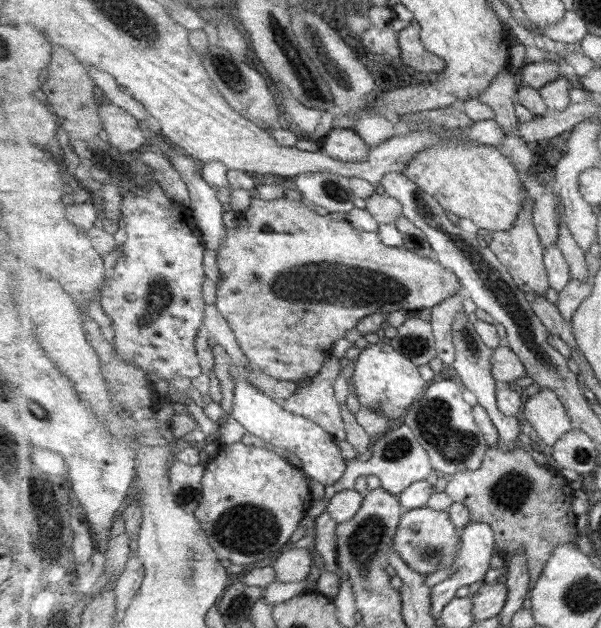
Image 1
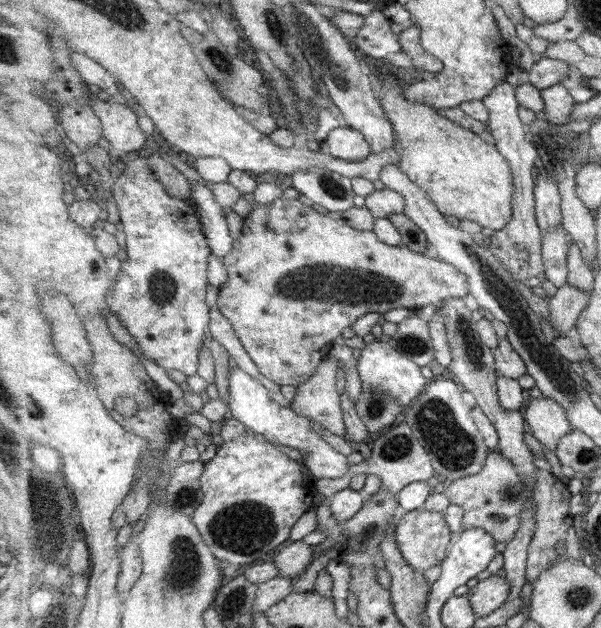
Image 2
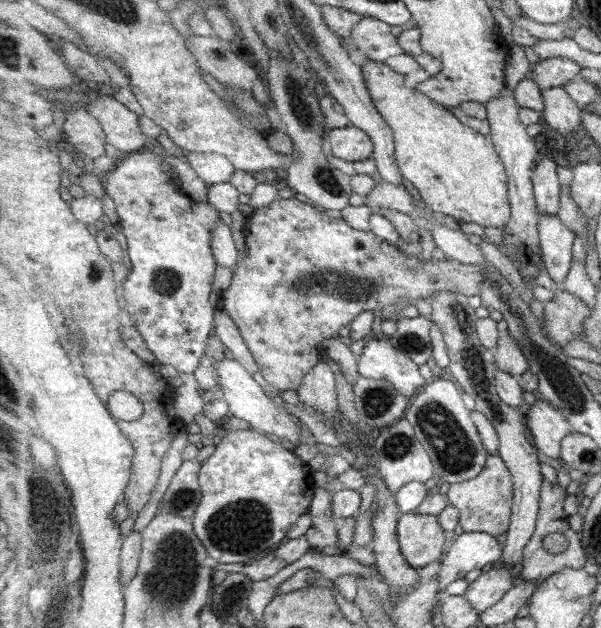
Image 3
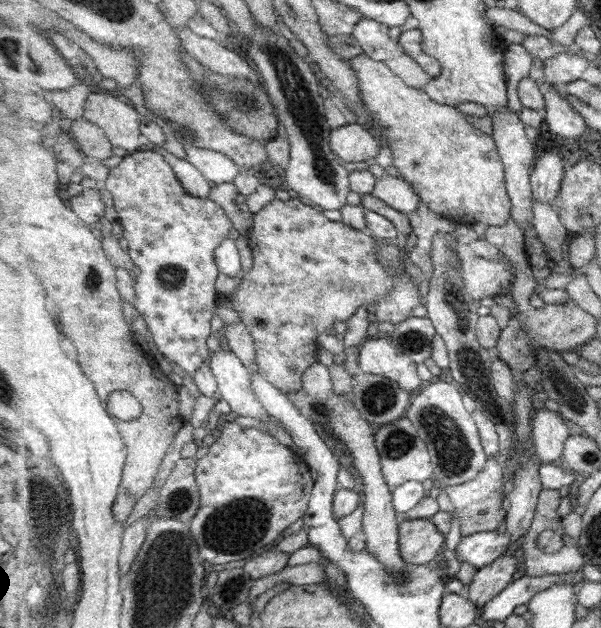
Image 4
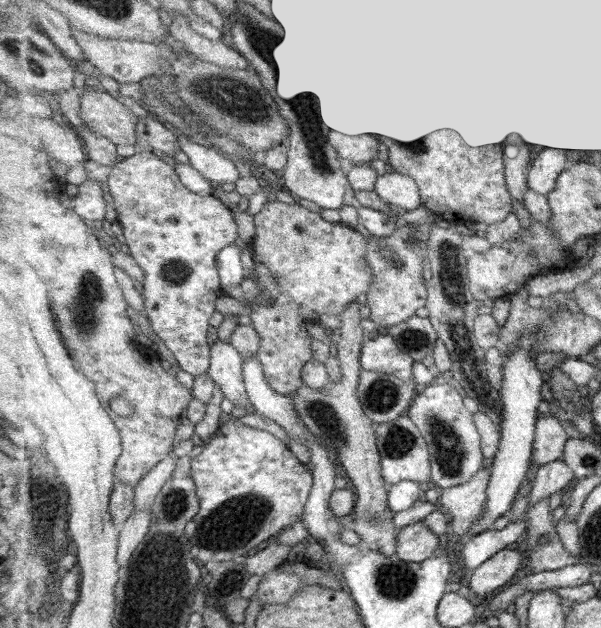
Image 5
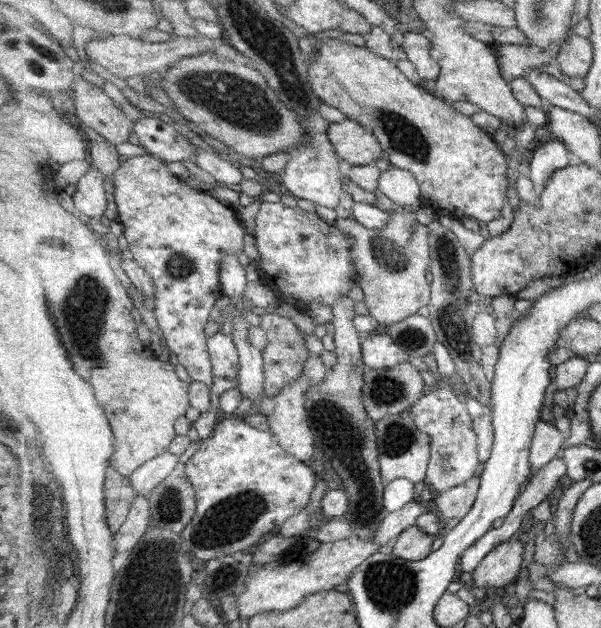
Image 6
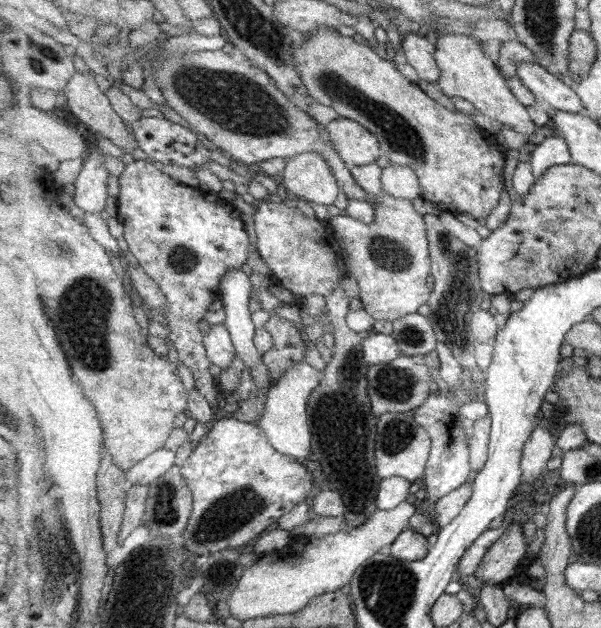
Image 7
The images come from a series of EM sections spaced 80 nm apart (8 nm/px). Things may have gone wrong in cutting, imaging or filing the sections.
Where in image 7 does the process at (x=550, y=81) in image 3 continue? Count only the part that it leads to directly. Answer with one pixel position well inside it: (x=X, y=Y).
(x=584, y=49)

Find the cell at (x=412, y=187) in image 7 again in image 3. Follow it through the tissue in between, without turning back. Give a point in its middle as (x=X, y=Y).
(x=386, y=195)

